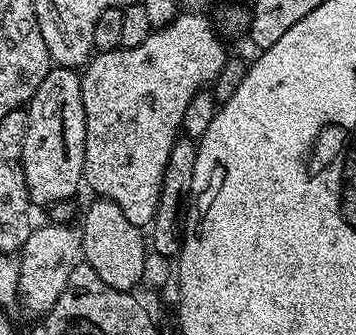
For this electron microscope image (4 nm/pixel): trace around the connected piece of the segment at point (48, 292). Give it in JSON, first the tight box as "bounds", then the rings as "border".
{"bounds":[17,223,82,314],"border":[[[47,223],[48,226],[33,227],[24,246],[18,253],[17,290],[19,305],[32,314],[50,312],[64,287],[68,275],[79,263],[82,251],[82,232],[77,225]]]}

